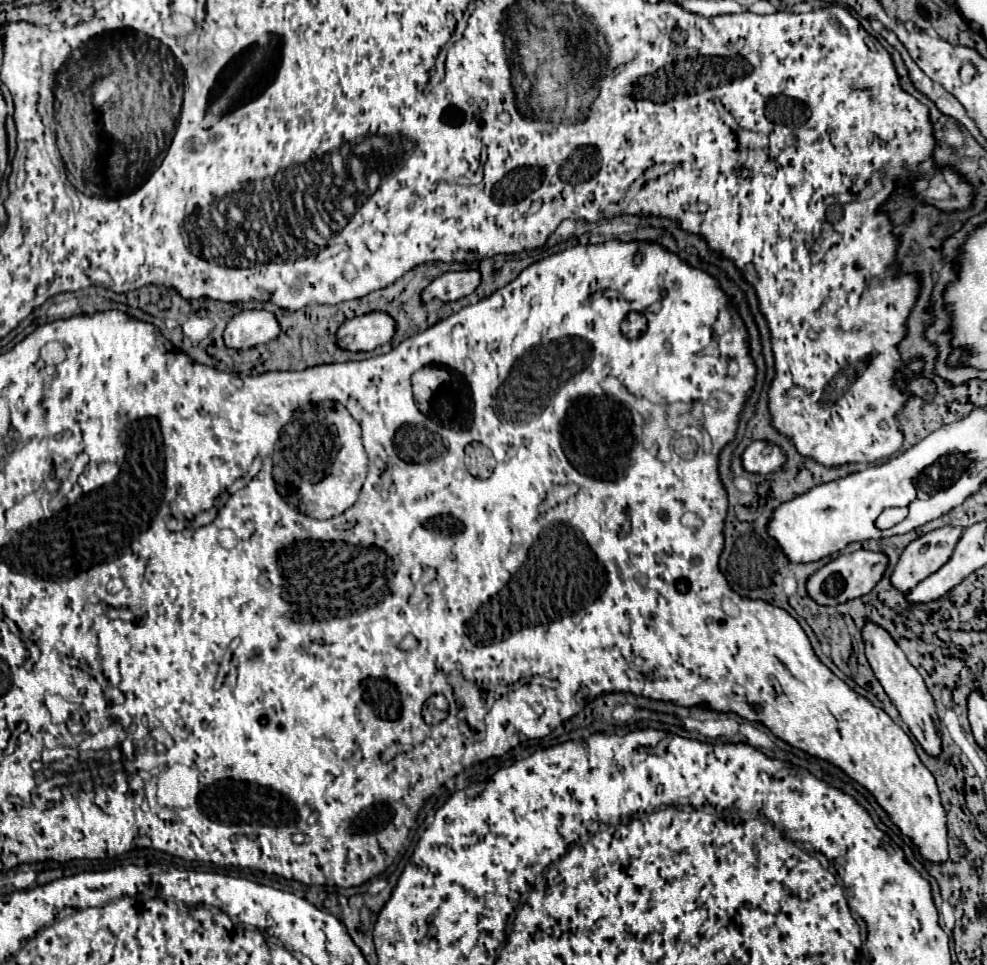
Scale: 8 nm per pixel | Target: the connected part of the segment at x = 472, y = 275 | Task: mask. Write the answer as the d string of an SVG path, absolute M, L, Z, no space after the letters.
M466 270L466 272L446 272L440 278L432 280L424 290L422 290L422 302L430 300L440 300L440 302L454 302L460 300L476 290L480 284L480 274L476 270Z

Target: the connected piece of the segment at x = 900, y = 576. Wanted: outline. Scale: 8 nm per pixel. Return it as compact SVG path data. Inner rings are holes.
M944 526L944 528L932 530L932 532L916 538L914 542L910 542L904 548L904 552L890 576L892 586L896 586L896 590L906 594L918 582L922 582L924 578L934 574L952 556L952 550L960 538L960 532L962 532L962 528Z

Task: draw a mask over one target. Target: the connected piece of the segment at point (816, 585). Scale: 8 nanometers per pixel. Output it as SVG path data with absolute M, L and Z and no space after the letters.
M870 550L842 554L834 560L830 560L826 566L822 566L818 572L814 572L808 578L808 582L806 582L808 598L820 606L838 606L838 604L844 604L852 598L862 598L878 584L880 576L886 570L886 562L888 562L888 558L884 554L870 552Z

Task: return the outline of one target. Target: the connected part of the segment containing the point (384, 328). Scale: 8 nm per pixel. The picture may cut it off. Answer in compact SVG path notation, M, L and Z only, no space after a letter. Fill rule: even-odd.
M370 312L346 320L336 332L336 344L350 352L370 352L394 336L394 320L384 312Z

